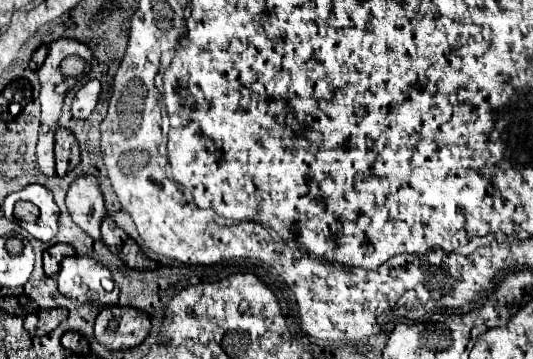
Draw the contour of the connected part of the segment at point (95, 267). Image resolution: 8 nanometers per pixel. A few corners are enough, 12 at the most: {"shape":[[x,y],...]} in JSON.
{"shape":[[92,258],[62,262],[58,290],[78,304],[100,302],[110,270]]}

